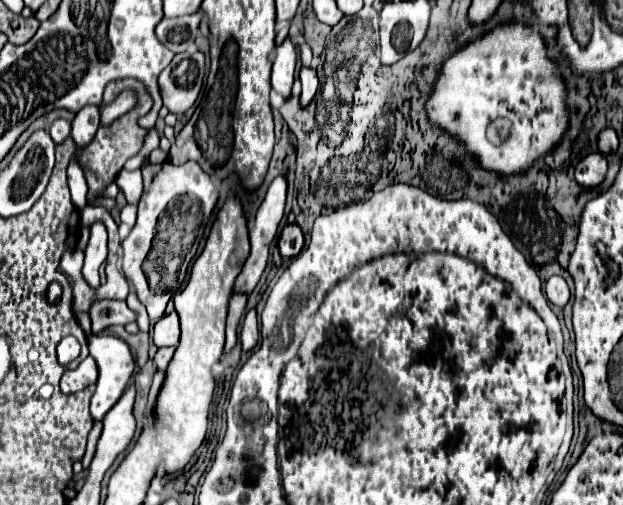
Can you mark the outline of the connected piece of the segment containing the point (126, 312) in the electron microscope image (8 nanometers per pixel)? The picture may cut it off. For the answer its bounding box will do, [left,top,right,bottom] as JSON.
[92,300,136,332]

